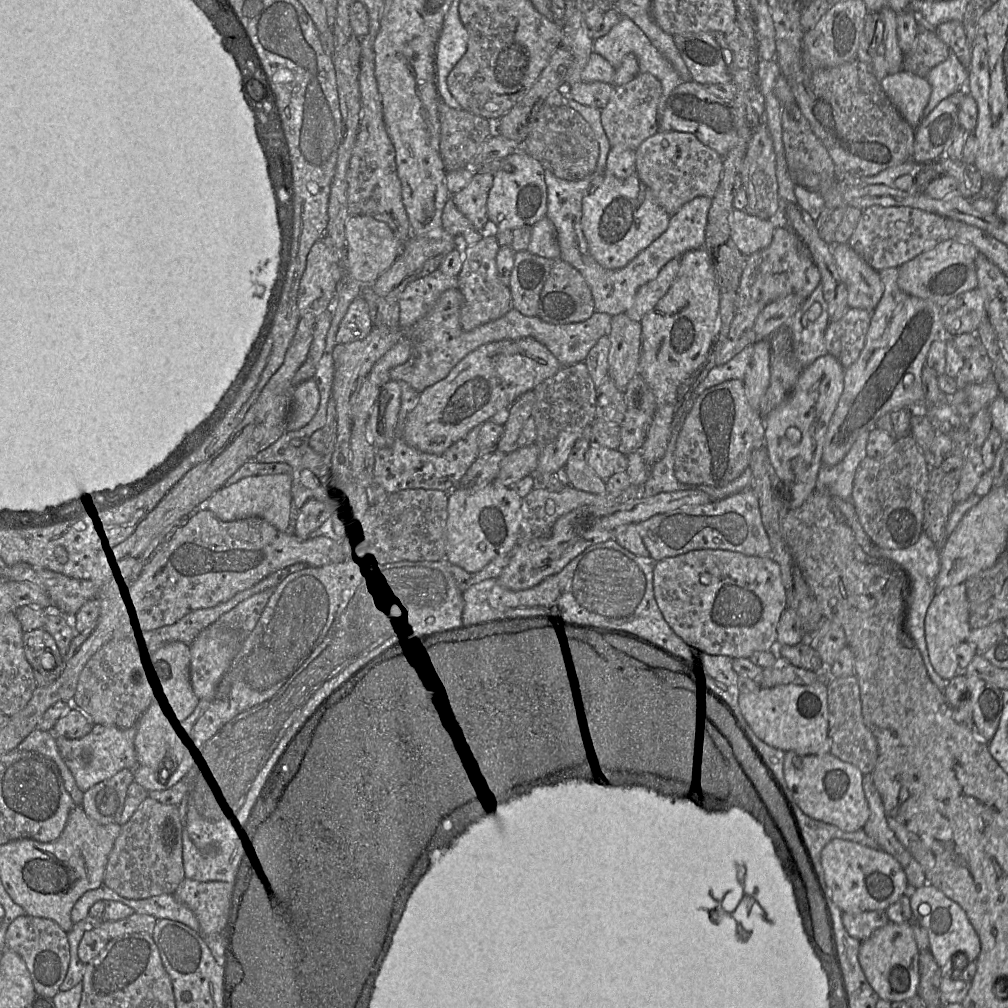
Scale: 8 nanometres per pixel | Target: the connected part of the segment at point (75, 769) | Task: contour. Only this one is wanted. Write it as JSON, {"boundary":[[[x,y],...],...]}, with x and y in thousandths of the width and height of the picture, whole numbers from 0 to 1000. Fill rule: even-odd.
{"boundary":[[[93,719],[90,726],[81,732],[56,732],[56,739],[77,782],[83,787],[122,763],[133,764],[138,760],[133,740],[135,726],[135,720],[117,723],[111,720]]]}

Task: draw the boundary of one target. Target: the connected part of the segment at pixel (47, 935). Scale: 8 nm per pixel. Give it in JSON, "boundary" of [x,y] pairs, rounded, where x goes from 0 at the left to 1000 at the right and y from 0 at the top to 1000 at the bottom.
{"boundary":[[[19,909],[9,918],[5,939],[24,952],[37,987],[53,990],[59,983],[68,960],[67,926],[56,915],[34,909]]]}

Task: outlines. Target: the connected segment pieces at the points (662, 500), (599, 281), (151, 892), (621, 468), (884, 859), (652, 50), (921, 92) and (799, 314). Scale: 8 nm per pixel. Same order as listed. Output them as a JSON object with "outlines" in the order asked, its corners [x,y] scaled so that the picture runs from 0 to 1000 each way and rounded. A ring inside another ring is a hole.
{"outlines":[[[[689,485],[656,488],[649,492],[630,490],[621,498],[607,503],[575,502],[554,514],[544,532],[515,539],[492,575],[498,582],[508,586],[528,583],[556,567],[583,543],[608,535],[610,528],[619,521],[632,520],[650,510],[678,501],[701,500],[710,496],[700,489],[688,490],[688,487]]],[[[693,194],[679,202],[671,212],[665,215],[661,229],[617,266],[601,267],[587,255],[583,242],[581,246],[576,247],[578,258],[582,262],[581,268],[576,270],[576,273],[588,295],[589,309],[601,311],[606,314],[620,311],[627,303],[633,287],[649,278],[665,258],[676,256],[686,248],[696,247],[705,201],[704,196]]],[[[146,791],[120,819],[108,847],[102,878],[126,892],[171,888],[184,872],[181,850],[181,816],[177,800]]],[[[585,440],[580,449],[580,456],[599,477],[611,469],[620,468],[623,462],[622,452],[613,445],[605,445],[592,440]]],[[[828,831],[816,841],[814,856],[825,892],[836,905],[878,904],[894,889],[902,887],[903,880],[894,857],[875,842]]],[[[616,16],[615,20],[601,35],[588,41],[588,51],[599,57],[609,67],[612,67],[616,63],[620,55],[627,53],[632,58],[634,71],[645,72],[655,80],[657,94],[652,104],[652,122],[654,124],[665,93],[678,80],[667,63],[652,50],[635,27],[623,17]]],[[[894,69],[875,77],[873,84],[895,116],[909,128],[924,95],[923,82],[918,77]]],[[[813,281],[780,321],[785,329],[789,355],[797,365],[805,362],[811,355],[821,351],[817,330],[822,320],[821,305],[816,293],[816,283]],[[808,301],[814,303],[814,312],[811,317],[797,323],[795,317]]]]}

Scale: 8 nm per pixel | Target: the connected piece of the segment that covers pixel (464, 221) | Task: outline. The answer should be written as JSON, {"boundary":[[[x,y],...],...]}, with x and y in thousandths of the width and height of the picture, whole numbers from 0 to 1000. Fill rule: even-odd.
{"boundary":[[[447,196],[443,198],[438,210],[438,224],[453,238],[453,247],[472,242],[482,231],[472,228],[468,221],[453,207]]]}

